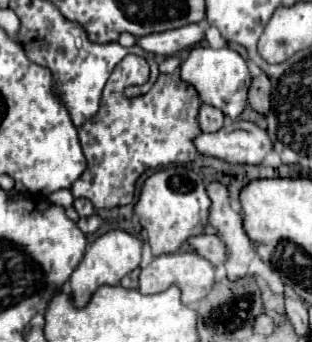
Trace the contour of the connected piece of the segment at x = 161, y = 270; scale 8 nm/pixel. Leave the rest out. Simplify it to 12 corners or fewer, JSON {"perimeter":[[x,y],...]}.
{"perimeter":[[195,252],[157,256],[139,292],[179,286],[189,306],[213,288],[213,266]]}

